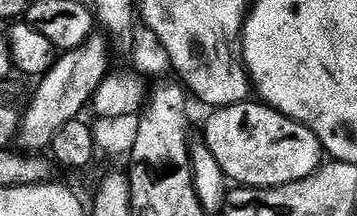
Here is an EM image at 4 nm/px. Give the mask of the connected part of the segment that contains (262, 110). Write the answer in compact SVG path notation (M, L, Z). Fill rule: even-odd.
M247 102L245 105L222 107L211 112L208 124L204 127L203 142L214 154L214 161L220 159L218 165L224 163L228 171L236 178L232 181L236 184L239 179L248 179L248 189L260 189L263 183L269 183L272 189L276 189L276 179L291 179L298 182L296 175L310 178L308 171L314 174L312 169L312 155L308 151L316 151L316 147L304 147L304 143L280 143L280 139L288 139L288 131L284 131L284 123L276 123L272 115L268 115L268 106L261 102Z

